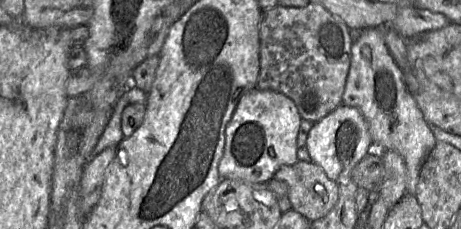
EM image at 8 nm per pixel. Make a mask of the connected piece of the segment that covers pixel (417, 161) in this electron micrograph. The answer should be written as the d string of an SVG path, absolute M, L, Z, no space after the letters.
M383 29L361 30L360 37L351 46L342 104L355 107L362 113L373 141L373 149L395 150L404 158L406 193L416 195L422 165L437 141L416 100L407 89L403 72L385 44Z

